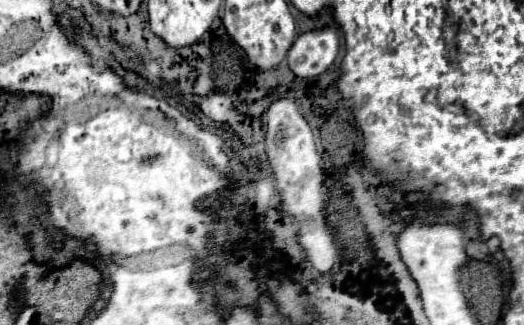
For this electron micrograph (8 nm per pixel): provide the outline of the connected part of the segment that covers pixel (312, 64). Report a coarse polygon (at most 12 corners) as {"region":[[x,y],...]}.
{"region":[[339,28],[301,34],[289,54],[299,78],[317,78],[339,56]]}

